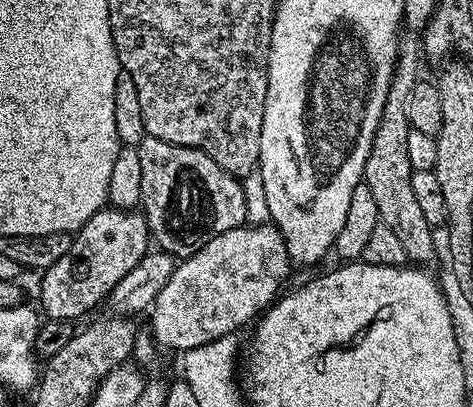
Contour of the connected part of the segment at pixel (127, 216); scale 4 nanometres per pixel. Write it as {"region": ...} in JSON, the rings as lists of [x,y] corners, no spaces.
{"region":[[[105,206],[93,214],[71,241],[71,269],[63,272],[64,265],[58,263],[42,273],[43,285],[39,288],[42,311],[47,311],[55,320],[75,320],[90,308],[97,307],[106,296],[114,293],[121,278],[125,278],[125,274],[129,274],[129,270],[133,270],[149,251],[147,236],[149,240],[147,217],[142,211]]]}

